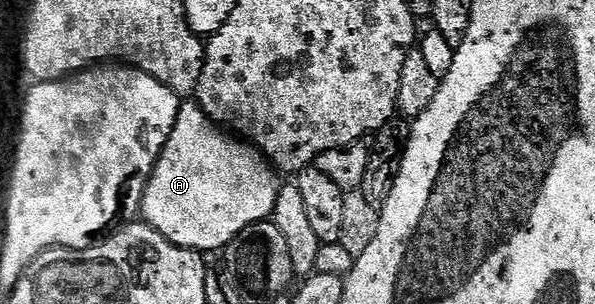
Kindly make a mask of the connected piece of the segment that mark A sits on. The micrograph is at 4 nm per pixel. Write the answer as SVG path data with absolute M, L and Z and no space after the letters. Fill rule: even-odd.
M186 99L178 106L172 135L168 135L168 143L164 143L158 162L154 164L154 173L142 196L140 213L145 224L180 247L195 251L222 251L232 239L236 239L236 235L240 235L240 231L244 231L244 227L273 218L280 188L277 176L279 174L253 145L237 136L227 135L210 120L197 100Z

